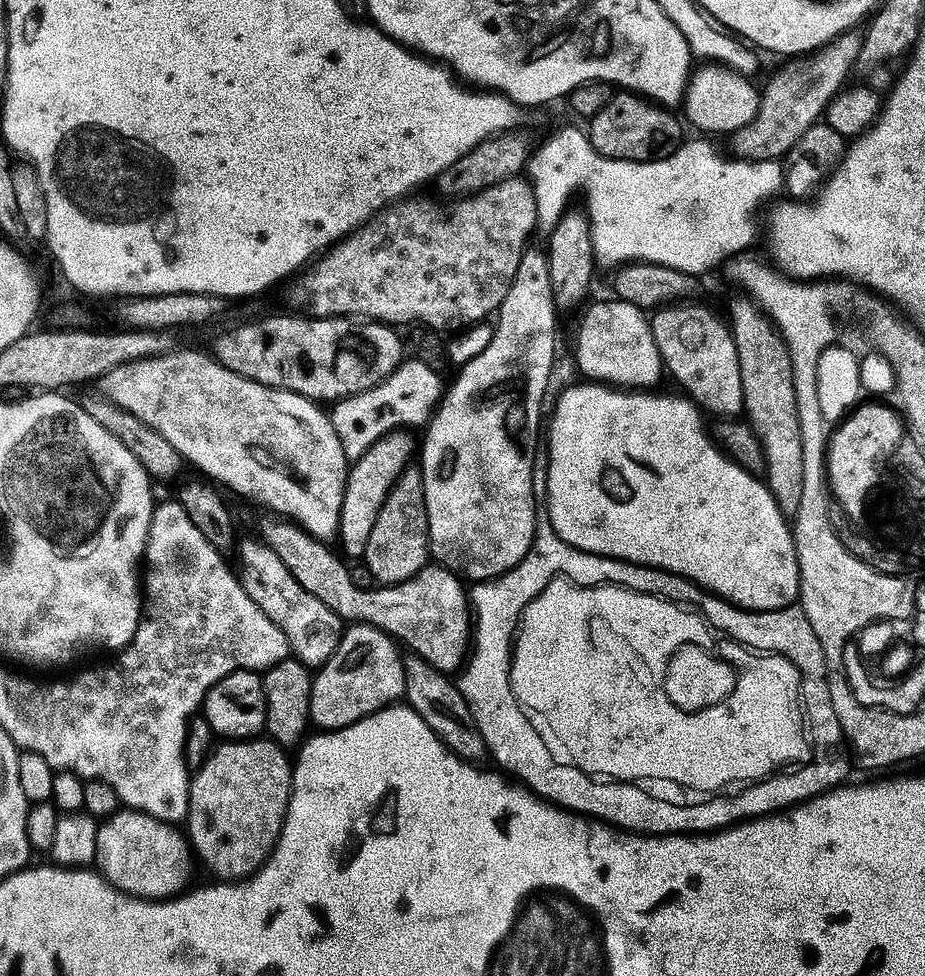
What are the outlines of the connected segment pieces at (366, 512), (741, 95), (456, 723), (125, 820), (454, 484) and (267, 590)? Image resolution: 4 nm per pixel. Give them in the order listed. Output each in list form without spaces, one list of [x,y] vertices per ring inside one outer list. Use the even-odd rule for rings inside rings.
[[[403,431],[393,432],[382,438],[373,447],[370,447],[362,459],[355,461],[349,469],[346,494],[343,498],[343,514],[340,519],[339,543],[342,542],[343,555],[347,558],[363,559],[366,546],[369,544],[378,514],[389,497],[390,490],[396,485],[409,464],[418,442],[411,437],[412,434]]]
[[[704,66],[688,81],[688,91],[682,105],[683,111],[688,111],[687,123],[701,128],[701,133],[728,132],[734,134],[748,127],[756,120],[760,110],[761,93],[752,85],[753,81],[739,72],[731,72],[723,66]]]
[[[412,654],[404,661],[406,666],[406,686],[408,694],[406,697],[407,707],[414,709],[434,730],[434,734],[450,751],[461,760],[466,760],[470,764],[477,766],[483,765],[489,759],[488,743],[485,742],[484,736],[480,733],[478,722],[472,716],[470,706],[466,698],[461,694],[459,687],[452,684],[445,673],[439,672],[434,666],[430,666],[419,656]]]
[[[121,810],[100,824],[96,864],[113,888],[129,896],[163,902],[181,895],[189,887],[192,860],[194,864],[194,853],[185,833],[145,812]]]
[[[536,246],[529,247],[522,258],[522,266],[518,266],[518,278],[514,278],[514,286],[510,286],[510,294],[506,294],[506,302],[500,308],[498,319],[500,325],[495,325],[490,346],[478,354],[466,366],[466,370],[456,381],[451,382],[440,407],[436,409],[431,423],[427,425],[424,442],[422,438],[422,454],[424,450],[424,489],[426,490],[426,510],[430,522],[430,538],[432,546],[431,555],[436,556],[443,567],[459,574],[465,581],[487,582],[497,580],[500,576],[513,572],[530,554],[536,537],[536,488],[532,485],[532,455],[536,452],[536,443],[542,440],[542,424],[540,428],[540,415],[544,412],[544,399],[548,396],[548,383],[552,380],[552,371],[556,368],[556,316],[558,309],[555,302],[554,290],[551,286],[551,262],[549,253],[539,252]]]
[[[259,539],[248,540],[240,548],[240,568],[238,567],[238,579],[243,584],[246,594],[260,607],[262,614],[286,634],[286,638],[292,647],[292,656],[299,660],[309,670],[319,670],[331,660],[338,650],[340,640],[346,631],[345,621],[330,606],[318,602],[314,594],[310,594],[286,570],[286,562],[274,554]]]

